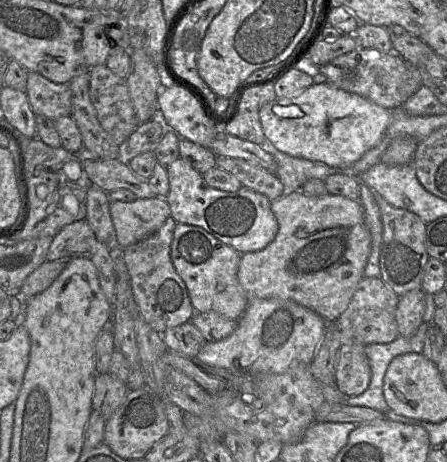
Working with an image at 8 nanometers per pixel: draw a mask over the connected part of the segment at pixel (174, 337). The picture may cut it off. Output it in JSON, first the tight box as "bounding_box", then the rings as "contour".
{"bounding_box":[162,322,207,357],"contour":[[[192,322],[169,328],[162,337],[167,349],[187,357],[197,357],[207,342]]]}

